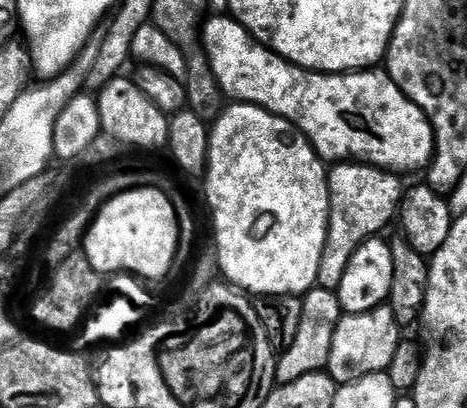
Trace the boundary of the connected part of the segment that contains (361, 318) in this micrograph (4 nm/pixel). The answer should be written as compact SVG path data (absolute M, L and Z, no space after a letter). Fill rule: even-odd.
M389 306L374 308L365 314L347 314L335 326L333 344L326 371L336 385L348 384L374 372L387 372L394 351L401 341L401 326Z

